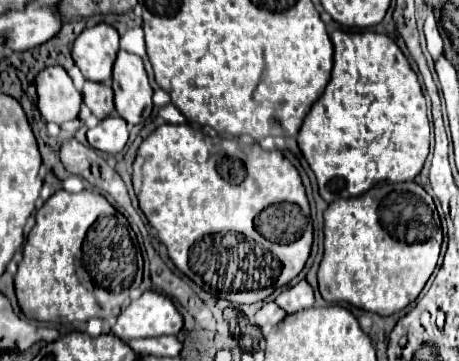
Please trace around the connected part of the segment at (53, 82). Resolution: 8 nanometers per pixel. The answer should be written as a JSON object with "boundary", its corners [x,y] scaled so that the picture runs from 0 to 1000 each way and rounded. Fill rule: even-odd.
{"boundary":[[[98,186],[81,219],[81,296],[111,341],[159,335],[176,296],[176,252],[163,247],[137,186]]]}

